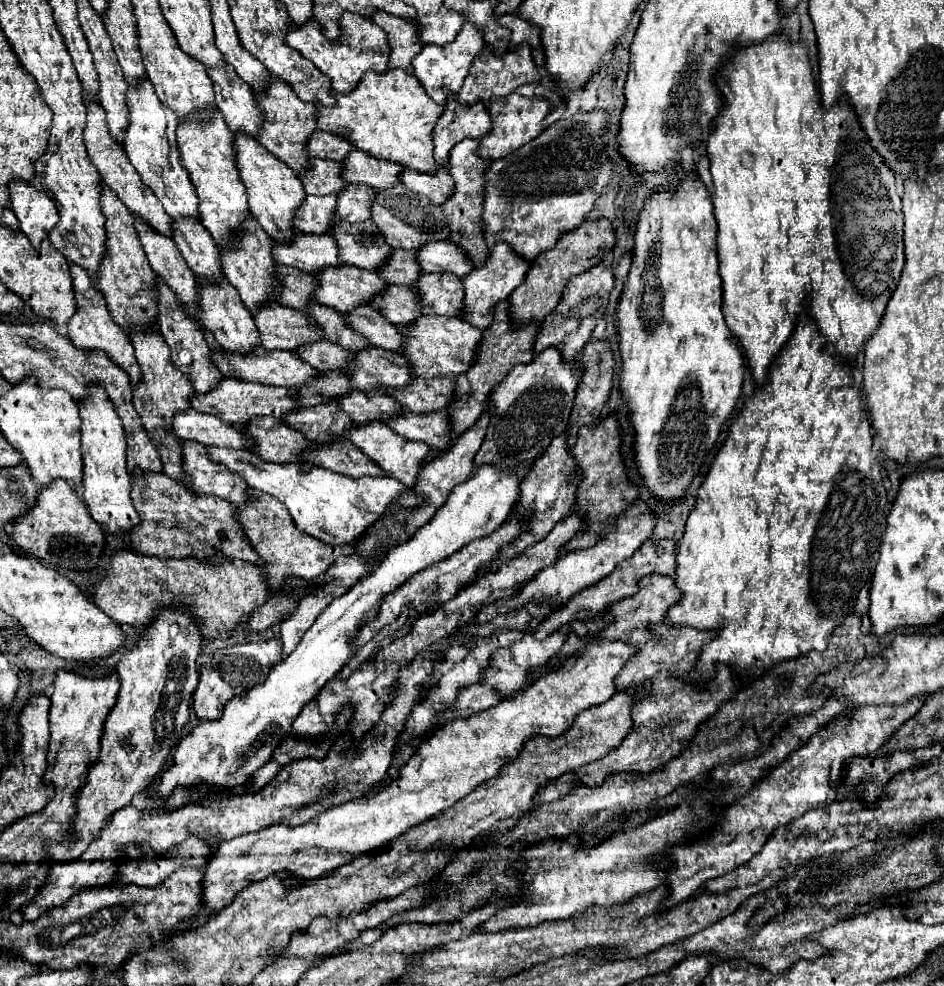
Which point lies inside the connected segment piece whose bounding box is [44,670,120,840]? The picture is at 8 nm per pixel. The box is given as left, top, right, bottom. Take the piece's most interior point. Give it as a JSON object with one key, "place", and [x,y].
{"place":[79,705]}

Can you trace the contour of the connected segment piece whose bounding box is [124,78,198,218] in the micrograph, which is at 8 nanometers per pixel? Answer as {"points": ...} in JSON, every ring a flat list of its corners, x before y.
{"points":[[142,78,140,82,128,82,126,106,128,124,124,128,124,150,128,154,128,160,138,170,144,184,152,188,170,218,198,216,198,198,194,186,188,180,186,170,180,166,180,154,176,144,178,116,174,114,174,110,164,108,164,104,156,98,154,86,148,78]]}

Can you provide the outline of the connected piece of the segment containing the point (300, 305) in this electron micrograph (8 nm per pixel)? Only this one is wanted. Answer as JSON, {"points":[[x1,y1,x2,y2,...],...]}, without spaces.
{"points":[[284,264,276,266,276,278,284,282,284,290,280,290,280,298,276,298,276,302,294,310,306,310,310,294,316,288,316,278,308,272]]}

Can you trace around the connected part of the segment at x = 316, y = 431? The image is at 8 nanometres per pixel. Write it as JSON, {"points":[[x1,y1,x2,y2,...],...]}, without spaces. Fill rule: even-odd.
{"points":[[336,402,300,408,284,414,282,420,288,422,292,430,300,430,300,434,304,434,304,438,312,442,324,442,328,440,328,434,342,436,342,432,352,426,352,420,338,408]]}

